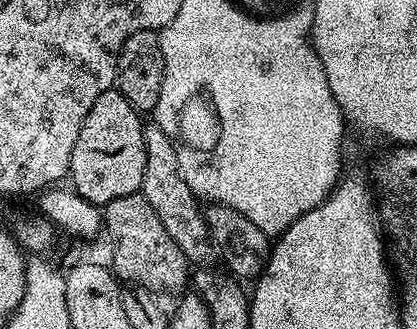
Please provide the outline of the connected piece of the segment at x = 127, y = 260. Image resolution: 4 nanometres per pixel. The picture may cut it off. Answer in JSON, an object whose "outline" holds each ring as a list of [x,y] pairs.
{"outline":[[[136,193],[129,197],[117,197],[117,201],[109,201],[102,208],[101,214],[103,216],[102,230],[107,231],[107,239],[111,242],[111,260],[109,260],[109,266],[116,276],[124,284],[134,285],[136,287],[144,287],[150,291],[156,293],[162,293],[171,295],[174,291],[182,292],[183,286],[188,286],[189,283],[189,271],[187,275],[187,269],[189,269],[189,262],[182,255],[181,249],[177,247],[177,243],[173,241],[172,237],[165,231],[165,226],[161,225],[161,220],[154,213],[152,205],[149,205],[149,201],[145,197]]]}

